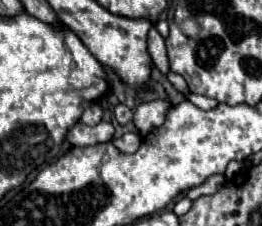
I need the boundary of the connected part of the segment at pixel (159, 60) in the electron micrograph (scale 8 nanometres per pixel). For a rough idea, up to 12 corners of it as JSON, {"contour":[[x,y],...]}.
{"contour":[[149,31],[149,53],[161,73],[169,71],[165,39]]}

